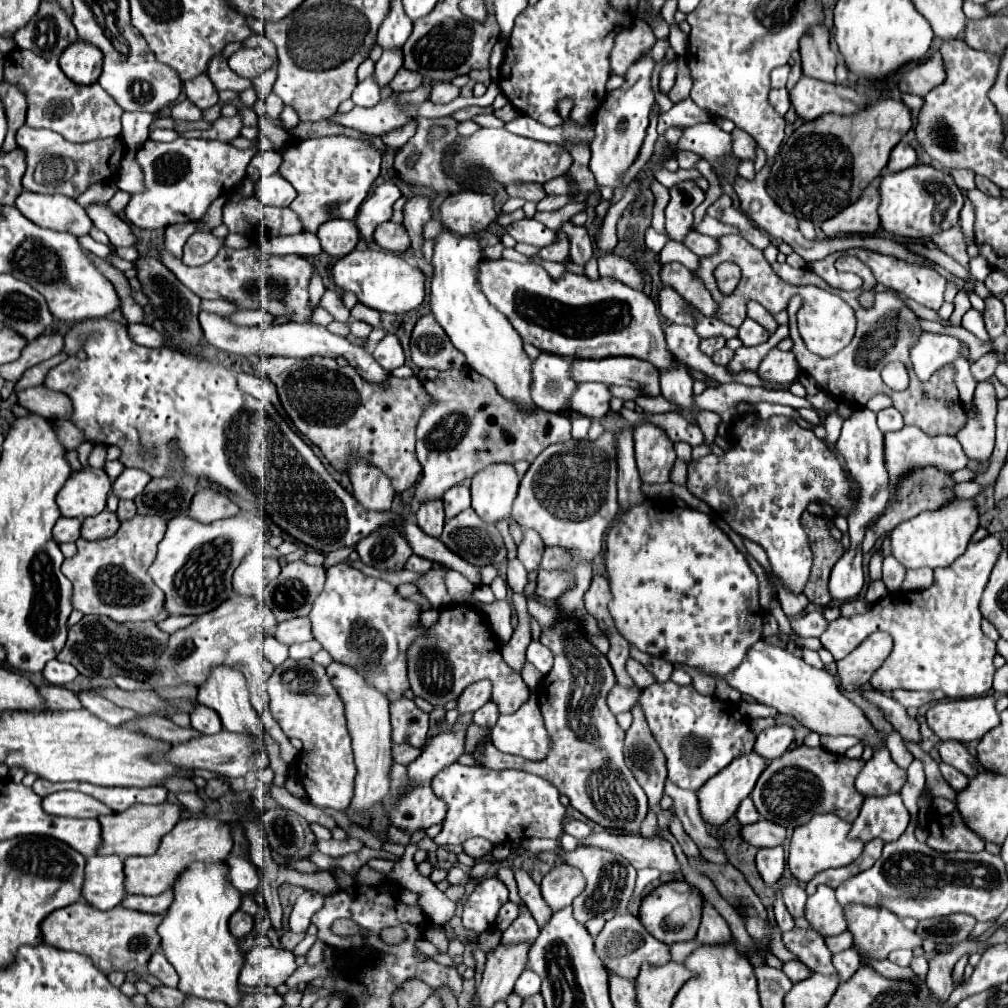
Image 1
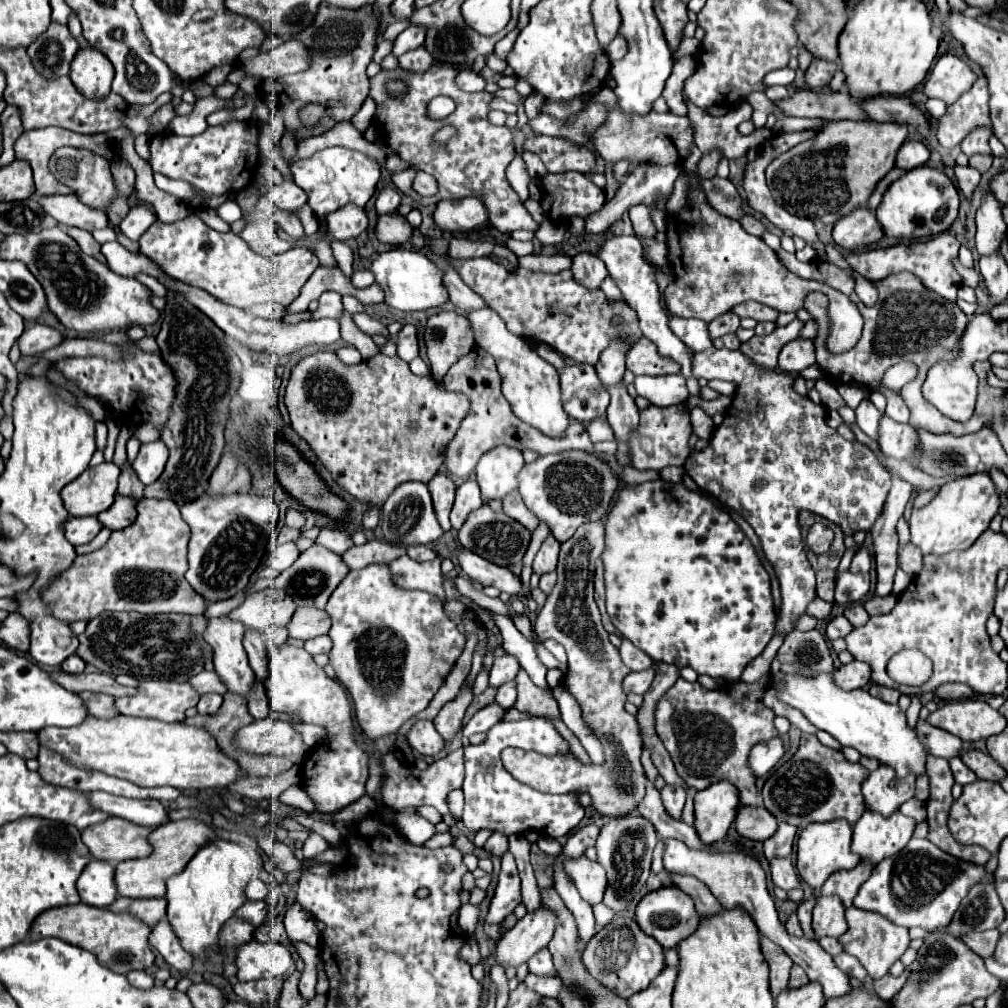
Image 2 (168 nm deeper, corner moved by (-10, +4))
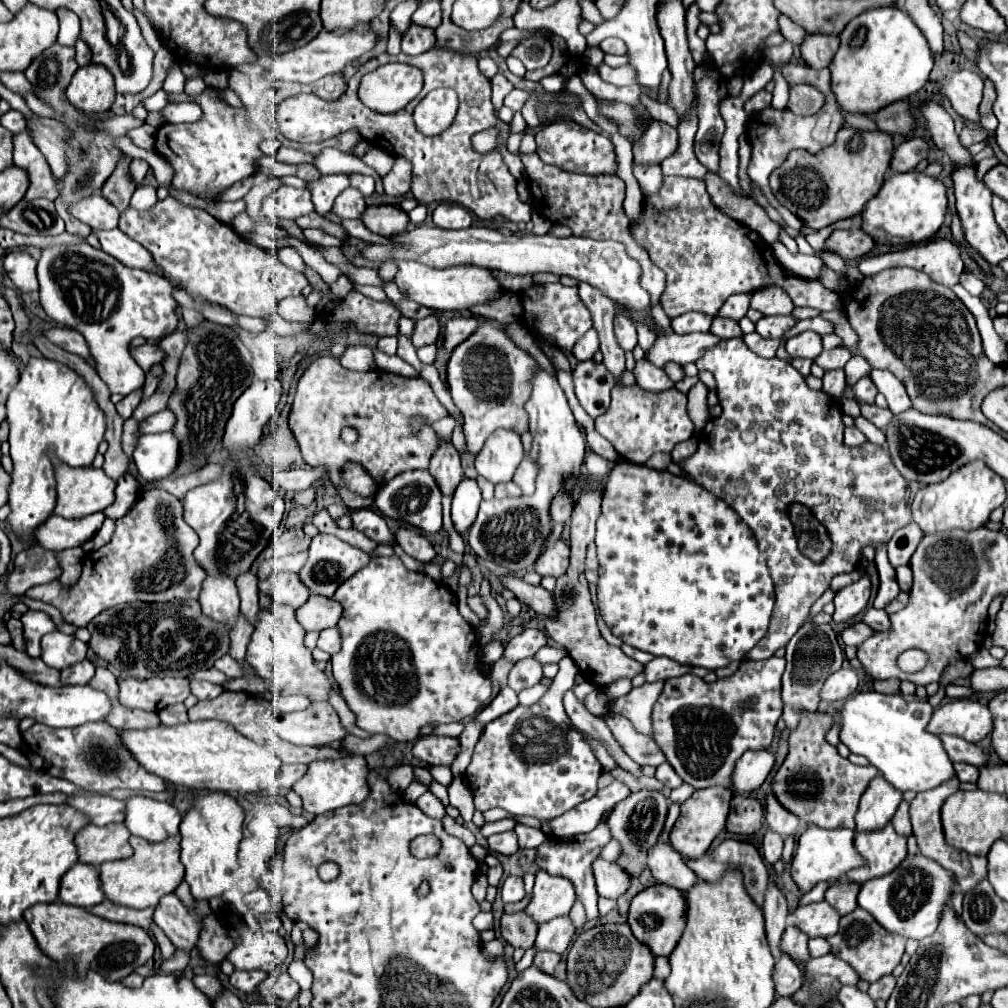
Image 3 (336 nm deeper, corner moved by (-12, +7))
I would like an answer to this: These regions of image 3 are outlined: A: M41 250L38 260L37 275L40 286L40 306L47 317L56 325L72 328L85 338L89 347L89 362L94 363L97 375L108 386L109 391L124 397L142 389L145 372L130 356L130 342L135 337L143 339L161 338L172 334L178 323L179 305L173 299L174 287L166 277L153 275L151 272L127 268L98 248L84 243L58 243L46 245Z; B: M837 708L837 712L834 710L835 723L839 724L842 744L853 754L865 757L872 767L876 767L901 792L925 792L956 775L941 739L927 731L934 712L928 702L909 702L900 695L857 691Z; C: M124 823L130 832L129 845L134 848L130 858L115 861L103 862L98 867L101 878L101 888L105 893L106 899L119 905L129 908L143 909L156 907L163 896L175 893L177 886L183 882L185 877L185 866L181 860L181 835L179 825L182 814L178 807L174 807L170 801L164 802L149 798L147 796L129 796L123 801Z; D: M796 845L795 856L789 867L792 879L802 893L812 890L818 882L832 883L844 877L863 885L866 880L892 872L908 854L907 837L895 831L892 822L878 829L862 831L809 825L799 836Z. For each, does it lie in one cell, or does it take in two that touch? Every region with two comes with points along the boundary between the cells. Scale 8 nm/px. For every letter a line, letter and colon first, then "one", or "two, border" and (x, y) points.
A: one
B: one
C: two, border (130, 835), (144, 837), (151, 841), (158, 841), (169, 835), (179, 835)
D: two, border (855, 831), (853, 846), (863, 860), (863, 863), (854, 867), (846, 876)

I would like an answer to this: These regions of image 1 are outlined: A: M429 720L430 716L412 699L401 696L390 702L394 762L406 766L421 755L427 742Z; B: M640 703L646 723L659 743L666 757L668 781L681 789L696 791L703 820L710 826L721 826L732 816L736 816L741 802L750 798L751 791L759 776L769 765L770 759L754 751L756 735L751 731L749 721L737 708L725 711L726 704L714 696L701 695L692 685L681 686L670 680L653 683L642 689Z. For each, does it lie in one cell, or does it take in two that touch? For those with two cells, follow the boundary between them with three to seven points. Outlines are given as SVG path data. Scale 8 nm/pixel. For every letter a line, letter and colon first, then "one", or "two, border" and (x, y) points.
A: two, border (394, 744), (406, 742), (421, 748)
B: two, border (753, 751), (742, 753), (734, 758), (723, 769), (713, 775), (697, 792)

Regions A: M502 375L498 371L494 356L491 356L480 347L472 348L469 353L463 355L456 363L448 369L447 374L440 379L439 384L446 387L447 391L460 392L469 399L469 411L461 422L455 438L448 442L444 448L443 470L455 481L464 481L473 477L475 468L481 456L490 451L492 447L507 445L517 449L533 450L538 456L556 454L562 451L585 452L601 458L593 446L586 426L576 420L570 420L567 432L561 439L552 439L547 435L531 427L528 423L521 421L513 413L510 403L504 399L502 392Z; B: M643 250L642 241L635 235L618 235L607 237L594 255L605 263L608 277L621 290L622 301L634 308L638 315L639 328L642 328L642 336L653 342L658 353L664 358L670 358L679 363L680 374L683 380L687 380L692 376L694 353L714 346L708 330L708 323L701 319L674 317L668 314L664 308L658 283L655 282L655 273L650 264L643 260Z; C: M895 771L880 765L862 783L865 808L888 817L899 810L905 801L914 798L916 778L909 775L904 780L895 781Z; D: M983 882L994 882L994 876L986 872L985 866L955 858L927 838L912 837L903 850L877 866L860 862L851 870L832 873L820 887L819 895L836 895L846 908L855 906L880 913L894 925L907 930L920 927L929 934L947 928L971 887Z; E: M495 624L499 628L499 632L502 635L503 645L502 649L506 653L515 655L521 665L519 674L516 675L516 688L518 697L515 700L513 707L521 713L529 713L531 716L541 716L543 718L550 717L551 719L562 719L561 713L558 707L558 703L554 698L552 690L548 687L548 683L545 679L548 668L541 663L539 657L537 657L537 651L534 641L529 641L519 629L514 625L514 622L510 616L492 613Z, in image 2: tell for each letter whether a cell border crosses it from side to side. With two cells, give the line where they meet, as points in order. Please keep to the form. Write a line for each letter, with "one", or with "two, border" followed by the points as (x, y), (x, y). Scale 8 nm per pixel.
A: one
B: two, border (669, 315), (667, 324), (670, 329), (693, 354)
C: one
D: two, border (874, 866), (869, 876), (858, 888), (852, 900), (852, 905)
E: two, border (522, 667), (537, 685), (547, 687)

